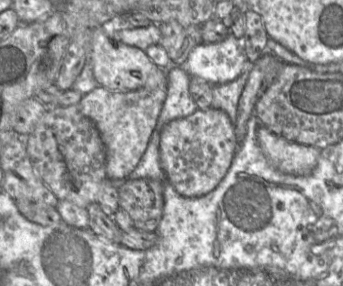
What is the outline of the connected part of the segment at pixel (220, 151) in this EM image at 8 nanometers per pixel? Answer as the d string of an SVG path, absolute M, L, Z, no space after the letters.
M197 109L193 114L170 121L161 130L160 164L169 183L182 196L194 198L204 196L214 190L227 174L238 148L235 125L228 114L222 110Z

